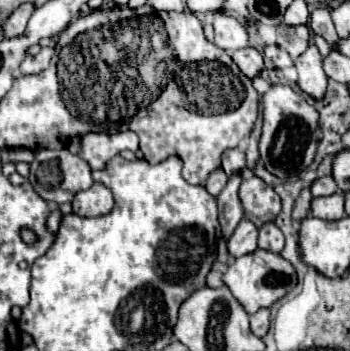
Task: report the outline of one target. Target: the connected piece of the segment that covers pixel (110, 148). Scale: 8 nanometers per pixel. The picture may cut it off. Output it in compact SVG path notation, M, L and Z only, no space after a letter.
M132 131L124 133L88 133L82 137L82 157L88 161L92 171L100 171L108 161L120 155L124 149L138 151L138 135Z

